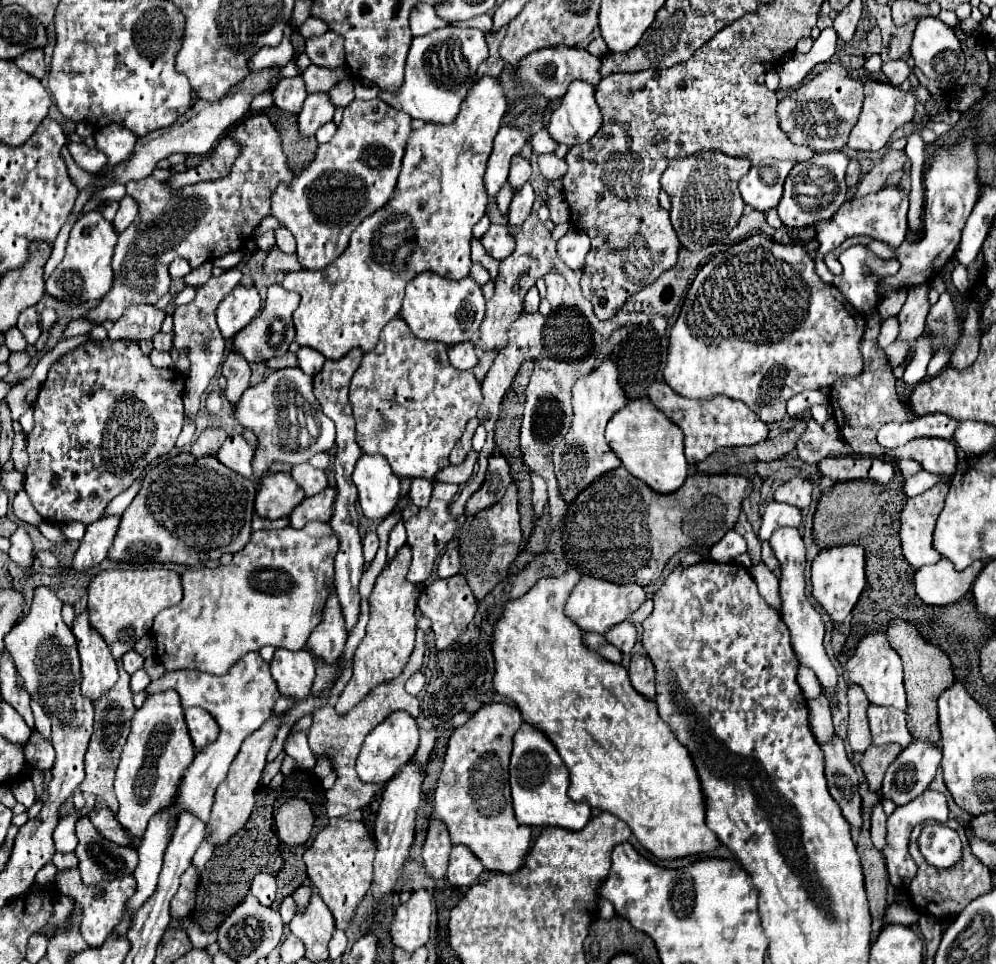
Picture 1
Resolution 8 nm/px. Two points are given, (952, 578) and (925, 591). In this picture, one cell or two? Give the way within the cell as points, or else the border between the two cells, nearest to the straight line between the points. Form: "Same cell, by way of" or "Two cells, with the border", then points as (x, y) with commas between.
Same cell, by way of (938, 589)

